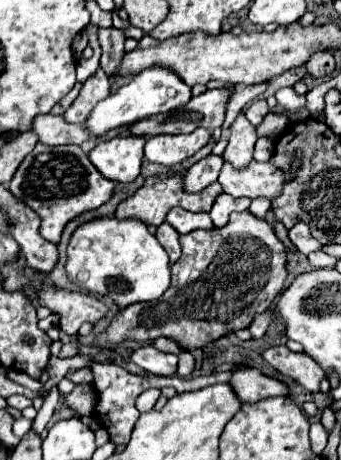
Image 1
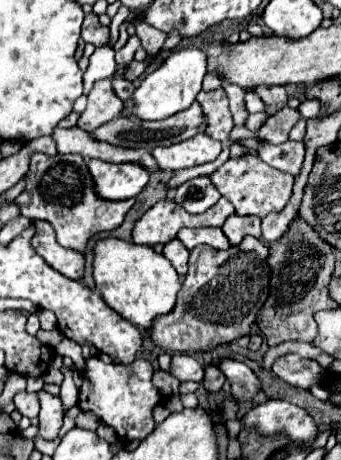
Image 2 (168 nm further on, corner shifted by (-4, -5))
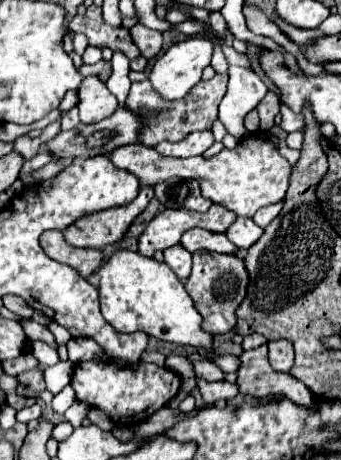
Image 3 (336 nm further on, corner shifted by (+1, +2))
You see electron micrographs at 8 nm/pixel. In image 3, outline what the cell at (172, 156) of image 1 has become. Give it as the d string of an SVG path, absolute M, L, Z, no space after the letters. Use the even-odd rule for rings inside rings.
M196 131L186 135L182 141L178 143L158 143L154 149L160 155L168 155L168 157L178 157L178 159L186 159L186 157L196 157L202 155L210 145L214 143L214 135L212 131Z

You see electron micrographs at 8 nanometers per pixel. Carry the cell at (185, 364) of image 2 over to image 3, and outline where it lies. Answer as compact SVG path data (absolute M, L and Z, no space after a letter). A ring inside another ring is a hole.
M194 361L194 373L206 381L222 381L224 373L212 361Z

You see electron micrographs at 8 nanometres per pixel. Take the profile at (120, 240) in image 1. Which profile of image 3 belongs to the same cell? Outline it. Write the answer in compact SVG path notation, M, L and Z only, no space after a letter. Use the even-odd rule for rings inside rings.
M120 249L114 251L112 257L100 265L98 275L100 275L102 315L114 329L118 329L120 333L144 331L156 339L178 345L200 345L210 351L212 361L224 373L238 373L240 357L220 355L212 351L212 335L202 331L200 327L202 317L200 313L196 313L190 295L184 291L184 283L164 261L144 257L138 251Z

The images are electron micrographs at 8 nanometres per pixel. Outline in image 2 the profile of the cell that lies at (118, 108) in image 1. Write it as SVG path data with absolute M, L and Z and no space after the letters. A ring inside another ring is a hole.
M183 48L171 52L169 58L141 82L141 86L133 94L133 100L125 104L125 110L121 114L139 116L143 120L161 120L173 116L175 112L187 110L195 102L205 74L207 74L207 54L203 50Z

